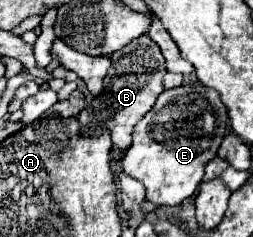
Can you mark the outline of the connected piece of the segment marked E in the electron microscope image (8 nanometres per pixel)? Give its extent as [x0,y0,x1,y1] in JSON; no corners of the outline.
[122,82,228,206]

